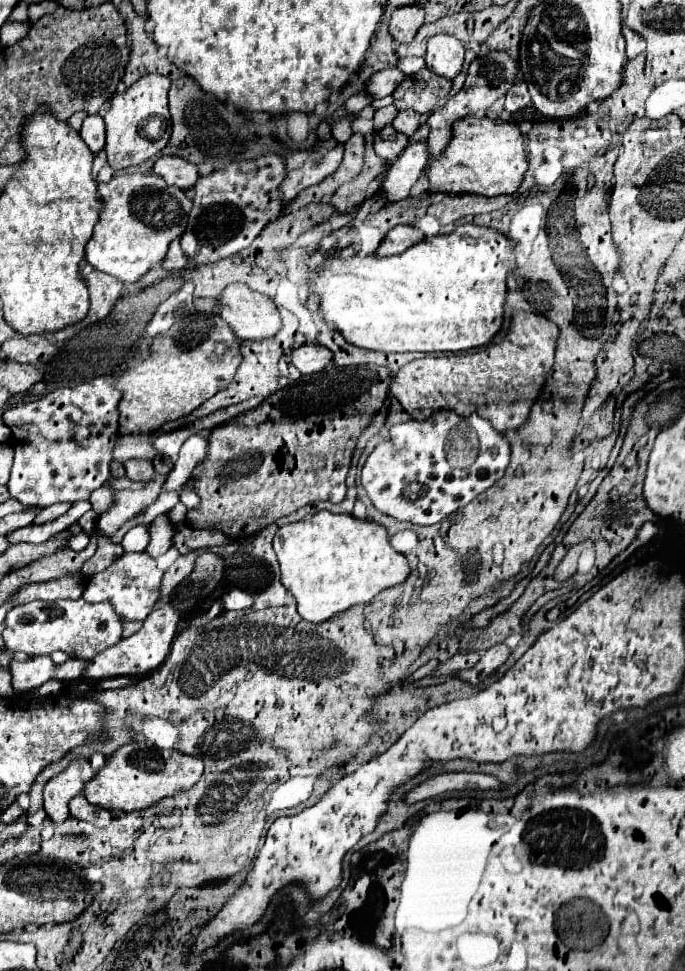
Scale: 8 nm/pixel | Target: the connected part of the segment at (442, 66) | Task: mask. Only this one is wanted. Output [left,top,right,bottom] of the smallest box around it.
[424,35,464,79]

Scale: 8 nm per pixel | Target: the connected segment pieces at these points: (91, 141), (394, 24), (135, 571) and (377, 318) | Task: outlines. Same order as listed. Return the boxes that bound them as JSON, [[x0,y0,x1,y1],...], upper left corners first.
[[80,115,104,155],[388,5,424,43],[84,553,162,621],[312,225,516,353]]

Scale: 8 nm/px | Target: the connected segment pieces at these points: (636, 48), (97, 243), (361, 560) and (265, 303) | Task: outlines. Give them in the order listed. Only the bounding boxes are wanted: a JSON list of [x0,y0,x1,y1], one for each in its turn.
[[622,27,646,59],[84,173,192,283],[272,509,410,623],[214,283,280,341]]

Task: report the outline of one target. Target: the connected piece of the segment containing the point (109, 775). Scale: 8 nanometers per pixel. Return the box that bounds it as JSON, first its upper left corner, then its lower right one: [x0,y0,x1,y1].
[84,741,204,811]

